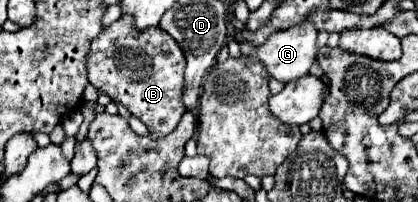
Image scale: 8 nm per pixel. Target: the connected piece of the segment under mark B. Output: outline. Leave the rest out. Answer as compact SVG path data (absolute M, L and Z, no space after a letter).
M120 17L108 29L100 31L100 35L92 41L92 49L88 53L88 81L112 101L120 101L134 117L138 117L150 131L152 139L160 139L176 129L180 117L186 113L180 95L184 87L184 53L176 45L176 41L162 31L160 27L150 27L146 31L136 31L130 17Z

